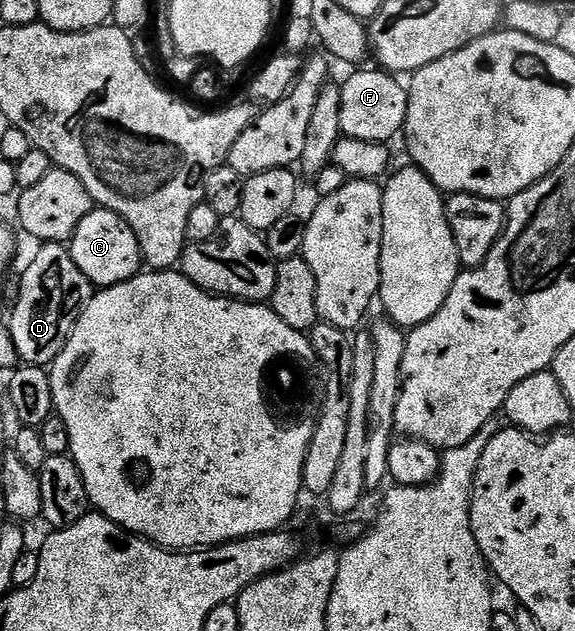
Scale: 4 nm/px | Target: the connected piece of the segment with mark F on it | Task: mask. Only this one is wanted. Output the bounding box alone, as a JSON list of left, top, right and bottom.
[340,70,408,142]

